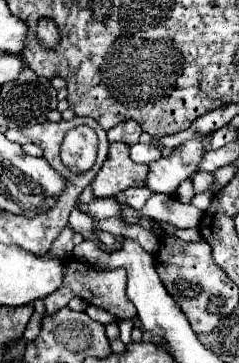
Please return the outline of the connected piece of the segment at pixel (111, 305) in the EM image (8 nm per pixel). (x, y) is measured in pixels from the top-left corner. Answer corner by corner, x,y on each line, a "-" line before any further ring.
68,259
64,263
64,283
60,289
56,289
54,293
50,293
48,297
44,297
44,317
54,315
58,309
66,307
68,301
72,297
82,297
86,303
96,305
106,309
108,313
112,313
118,319
132,319
136,315
134,305
130,305
130,299
126,297
126,269
96,269
84,261
78,259

